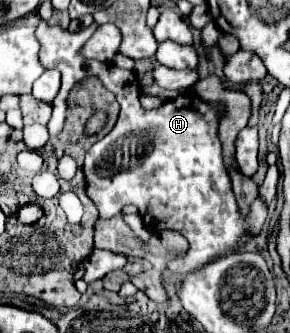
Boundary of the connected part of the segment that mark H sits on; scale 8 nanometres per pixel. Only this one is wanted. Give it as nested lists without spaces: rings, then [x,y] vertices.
[[[41,21],[37,27],[43,67],[61,71],[61,91],[59,97],[53,101],[47,129],[53,137],[63,129],[68,109],[67,97],[63,97],[63,93],[69,93],[85,77],[99,77],[103,87],[111,91],[121,105],[121,119],[117,119],[117,125],[111,133],[107,133],[87,151],[83,165],[87,197],[97,205],[103,219],[119,215],[123,205],[135,205],[145,227],[151,233],[181,233],[187,239],[189,248],[183,258],[176,258],[167,268],[185,276],[199,265],[211,261],[215,255],[229,253],[243,234],[250,233],[252,238],[259,234],[267,219],[268,207],[261,203],[261,199],[254,201],[252,229],[249,229],[249,223],[245,223],[239,215],[217,135],[219,105],[207,103],[197,95],[191,97],[183,94],[167,101],[157,111],[145,111],[139,103],[141,87],[133,71],[119,69],[113,63],[85,59],[81,55],[81,47],[95,33],[95,29],[97,23],[77,33],[61,27],[51,27],[45,21]]]

